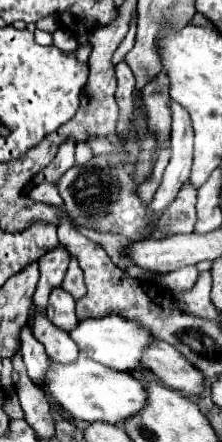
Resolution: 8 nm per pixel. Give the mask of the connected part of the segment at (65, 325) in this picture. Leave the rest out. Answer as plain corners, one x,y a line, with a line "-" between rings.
57,289
51,293
49,297
49,307
47,307
47,319
59,327
59,329
65,329
67,333
73,331
77,327
77,317
75,317
75,299
63,291
63,289

